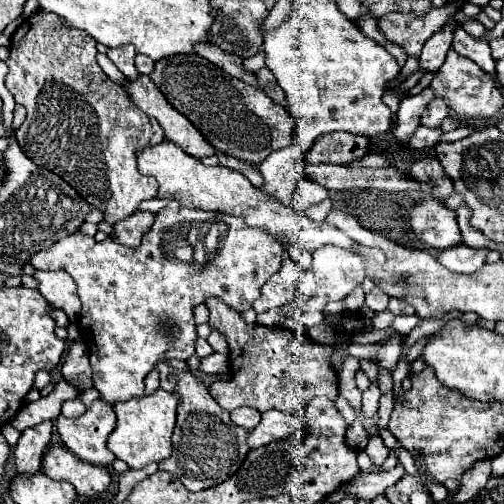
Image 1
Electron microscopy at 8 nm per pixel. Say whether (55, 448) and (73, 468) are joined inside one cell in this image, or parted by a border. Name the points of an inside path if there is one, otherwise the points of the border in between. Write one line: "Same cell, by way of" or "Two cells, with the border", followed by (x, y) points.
Same cell, by way of (65, 459)

